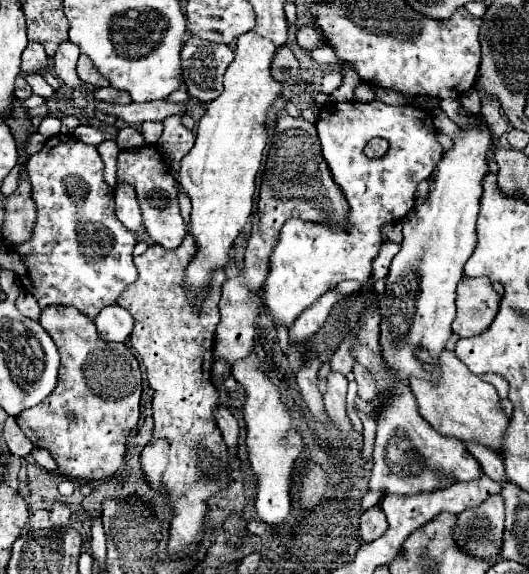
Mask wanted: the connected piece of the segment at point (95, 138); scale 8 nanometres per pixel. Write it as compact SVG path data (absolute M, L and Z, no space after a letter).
M79 126L73 136L77 140L87 142L87 144L93 144L93 146L99 146L103 142L103 134L97 128L93 128L93 126Z

